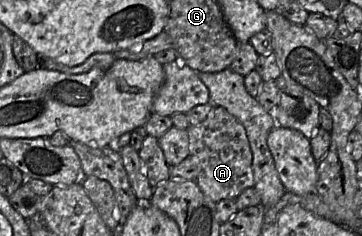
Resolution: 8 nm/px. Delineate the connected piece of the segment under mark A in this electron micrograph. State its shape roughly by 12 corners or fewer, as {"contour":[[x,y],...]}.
{"contour":[[224,107],[188,128],[195,182],[218,203],[253,187],[244,126]]}

